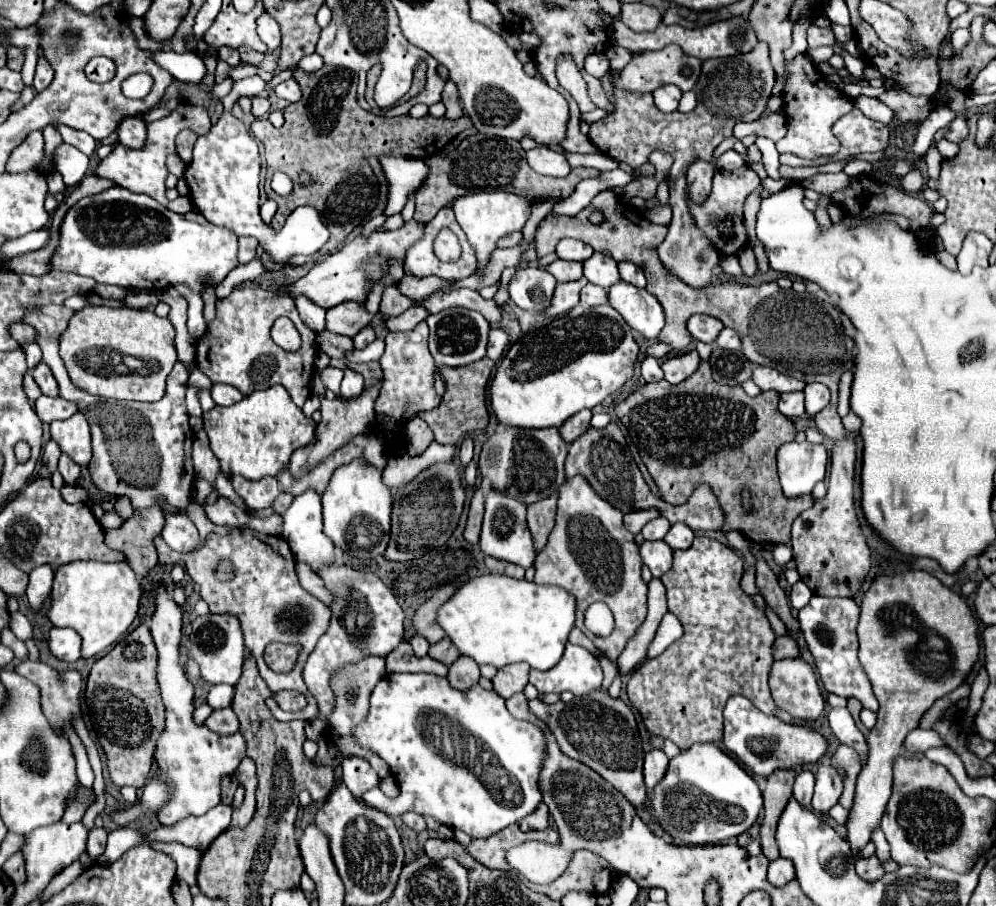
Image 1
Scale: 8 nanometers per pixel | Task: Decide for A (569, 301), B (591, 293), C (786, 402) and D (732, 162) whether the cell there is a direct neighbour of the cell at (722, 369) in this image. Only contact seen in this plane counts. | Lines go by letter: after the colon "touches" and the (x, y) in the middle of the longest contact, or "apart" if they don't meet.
A: apart
B: apart
C: apart
D: apart

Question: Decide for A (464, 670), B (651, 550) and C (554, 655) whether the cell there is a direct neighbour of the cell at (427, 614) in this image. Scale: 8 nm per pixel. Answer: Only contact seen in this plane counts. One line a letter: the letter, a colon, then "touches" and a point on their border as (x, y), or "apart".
A: apart
B: apart
C: touches (437, 612)

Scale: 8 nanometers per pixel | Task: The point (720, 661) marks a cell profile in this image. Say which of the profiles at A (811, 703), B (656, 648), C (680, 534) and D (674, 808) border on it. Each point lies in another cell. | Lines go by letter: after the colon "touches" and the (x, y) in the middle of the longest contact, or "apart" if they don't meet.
A: touches (769, 685)
B: touches (673, 640)
C: touches (688, 547)
D: touches (702, 742)

